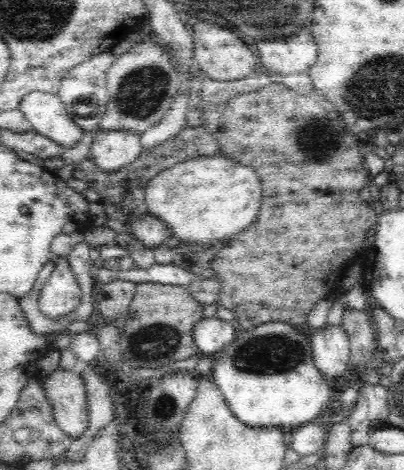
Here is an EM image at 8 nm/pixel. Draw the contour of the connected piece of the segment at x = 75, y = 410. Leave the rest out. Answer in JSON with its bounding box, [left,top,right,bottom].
[44,370,89,442]

